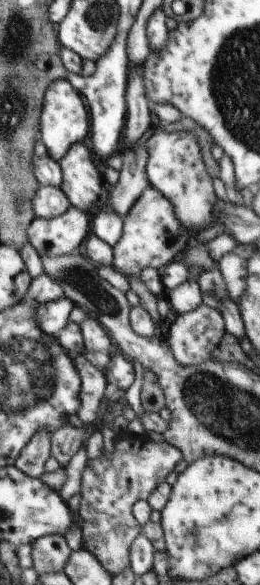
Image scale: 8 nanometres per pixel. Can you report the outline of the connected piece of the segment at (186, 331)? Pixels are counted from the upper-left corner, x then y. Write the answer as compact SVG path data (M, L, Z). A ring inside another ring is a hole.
M202 303L196 309L178 314L176 321L170 326L166 342L180 365L193 366L211 358L211 353L219 346L225 332L222 314Z

